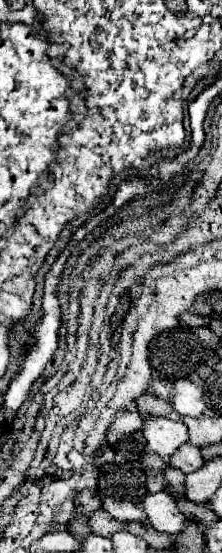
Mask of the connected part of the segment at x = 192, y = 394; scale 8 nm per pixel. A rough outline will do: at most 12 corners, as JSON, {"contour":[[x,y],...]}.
{"contour":[[191,380],[173,382],[171,406],[181,416],[205,414],[203,392]]}

